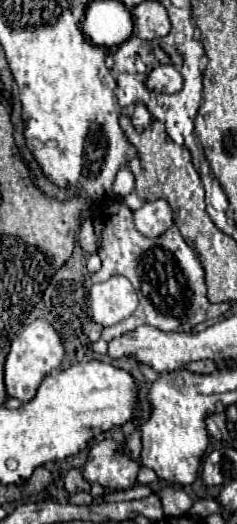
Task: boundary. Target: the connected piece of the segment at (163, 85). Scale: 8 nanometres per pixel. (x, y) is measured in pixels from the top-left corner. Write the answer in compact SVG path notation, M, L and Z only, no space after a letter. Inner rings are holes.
M160 65L146 75L144 85L146 89L152 89L154 93L168 93L168 95L178 93L182 87L180 71L176 71L176 67L172 65Z

